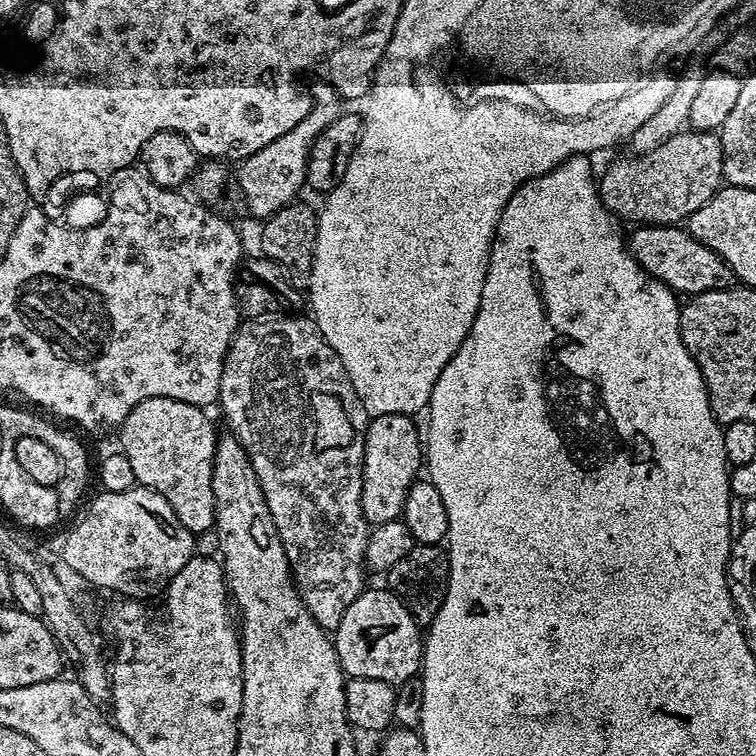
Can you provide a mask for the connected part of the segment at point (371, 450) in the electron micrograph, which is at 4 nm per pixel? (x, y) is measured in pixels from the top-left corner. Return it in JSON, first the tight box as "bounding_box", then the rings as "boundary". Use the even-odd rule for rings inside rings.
{"bounding_box":[362,414,422,525],"boundary":[[[382,414],[372,416],[364,432],[362,466],[362,514],[369,525],[397,519],[404,511],[408,491],[422,472],[422,432],[416,429],[411,415]]]}

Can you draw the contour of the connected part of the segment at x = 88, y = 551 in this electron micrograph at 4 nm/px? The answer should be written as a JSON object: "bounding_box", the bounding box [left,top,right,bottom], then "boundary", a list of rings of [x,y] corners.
{"bounding_box":[64,486,196,598],"boundary":[[[137,486],[99,495],[64,540],[65,566],[86,583],[116,592],[112,594],[120,598],[159,597],[178,570],[190,562],[196,550],[195,535],[178,522],[170,502],[154,490]]]}

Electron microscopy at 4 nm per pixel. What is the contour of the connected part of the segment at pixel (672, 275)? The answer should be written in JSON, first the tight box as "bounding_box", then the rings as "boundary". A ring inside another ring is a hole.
{"bounding_box":[626,226,733,297],"boundary":[[[640,226],[636,233],[627,237],[626,245],[633,259],[637,260],[644,272],[651,274],[655,280],[661,280],[677,294],[688,292],[689,297],[699,292],[722,290],[733,287],[732,271],[723,258],[714,254],[700,240],[694,239],[687,230],[680,226]]]}

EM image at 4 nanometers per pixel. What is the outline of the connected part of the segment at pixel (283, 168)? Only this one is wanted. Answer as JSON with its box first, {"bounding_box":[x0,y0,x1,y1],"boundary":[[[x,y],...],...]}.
{"bounding_box":[234,82,342,218],"boundary":[[[320,82],[314,88],[312,109],[294,126],[286,130],[282,138],[270,142],[270,146],[262,146],[253,156],[243,157],[240,173],[235,173],[234,180],[240,183],[240,196],[244,204],[259,218],[267,218],[293,203],[300,195],[300,189],[306,184],[308,174],[308,150],[316,140],[316,133],[326,130],[342,115],[342,97],[331,82]]]}

